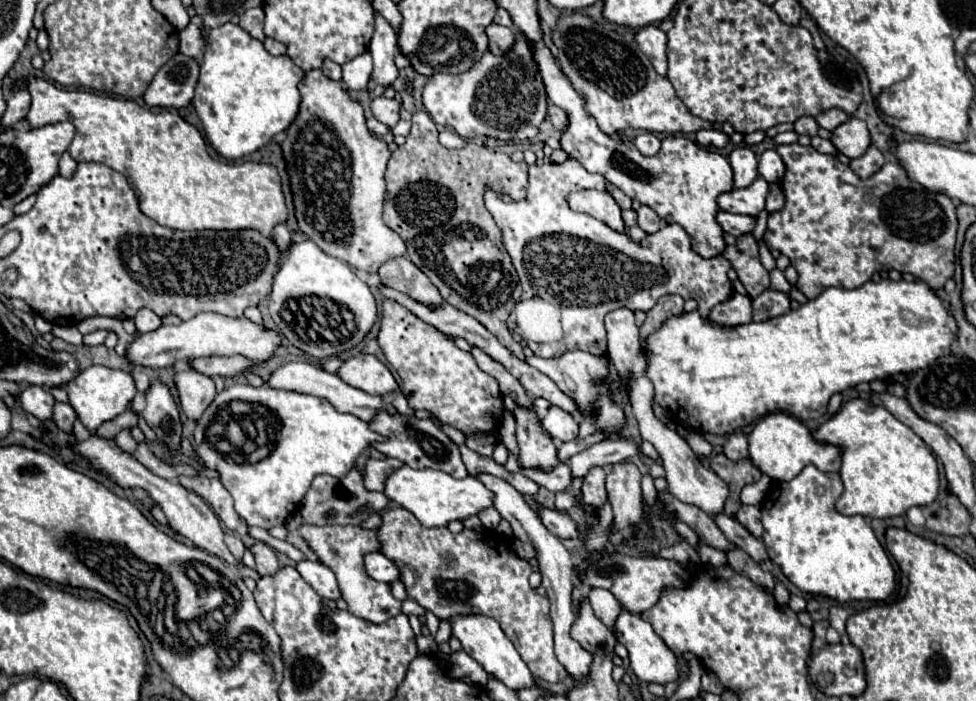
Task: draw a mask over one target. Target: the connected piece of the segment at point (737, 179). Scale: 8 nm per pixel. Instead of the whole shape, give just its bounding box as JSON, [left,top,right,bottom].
[729,147,757,187]

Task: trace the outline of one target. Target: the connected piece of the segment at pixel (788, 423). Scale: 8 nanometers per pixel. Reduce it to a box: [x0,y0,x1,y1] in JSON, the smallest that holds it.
[749,413,841,481]

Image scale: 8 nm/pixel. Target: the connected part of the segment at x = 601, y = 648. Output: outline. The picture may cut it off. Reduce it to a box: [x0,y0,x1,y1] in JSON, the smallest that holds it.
[571,601,617,655]

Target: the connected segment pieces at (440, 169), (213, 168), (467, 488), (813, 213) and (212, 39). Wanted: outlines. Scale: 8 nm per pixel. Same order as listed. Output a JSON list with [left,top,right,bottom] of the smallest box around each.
[[383,111,529,361],[25,75,287,237],[383,465,493,527],[763,145,957,299],[193,23,303,161]]

